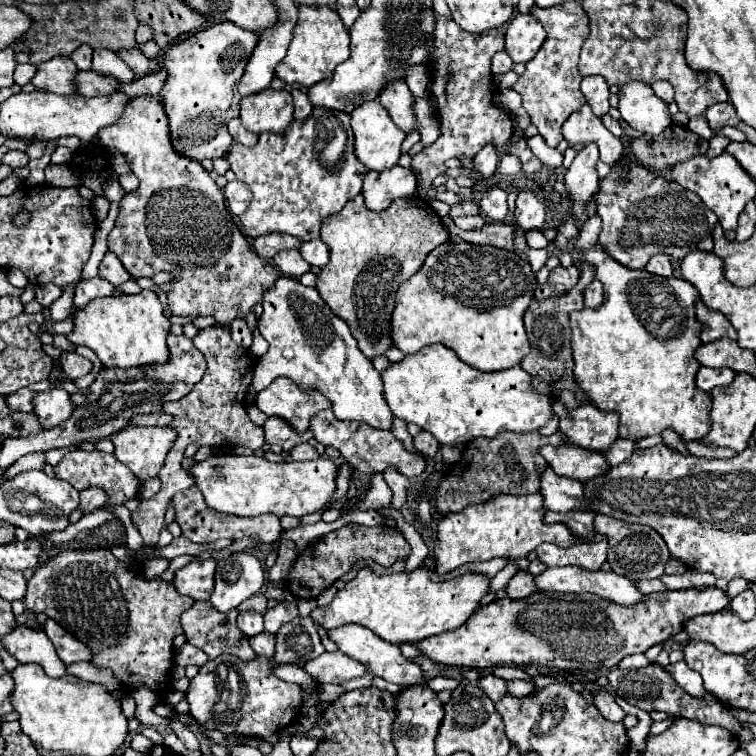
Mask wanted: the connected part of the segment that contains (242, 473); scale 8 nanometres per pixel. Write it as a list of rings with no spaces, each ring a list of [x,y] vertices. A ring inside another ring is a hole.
[[[216,455],[196,463],[190,473],[196,479],[198,489],[202,491],[204,501],[220,513],[240,517],[256,517],[262,513],[274,513],[278,517],[302,517],[306,513],[316,513],[328,505],[336,491],[338,467],[328,457],[302,463],[270,463],[260,455]]]

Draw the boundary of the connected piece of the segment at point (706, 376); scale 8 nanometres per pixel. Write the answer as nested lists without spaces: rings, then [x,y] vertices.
[[[700,367],[696,375],[696,385],[698,389],[710,393],[714,387],[720,385],[730,385],[734,381],[736,373],[732,369],[712,369],[712,367]]]

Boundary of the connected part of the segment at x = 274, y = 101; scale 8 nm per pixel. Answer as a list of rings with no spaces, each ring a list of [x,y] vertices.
[[[262,91],[240,101],[242,125],[260,133],[282,133],[292,123],[292,95],[288,91]]]

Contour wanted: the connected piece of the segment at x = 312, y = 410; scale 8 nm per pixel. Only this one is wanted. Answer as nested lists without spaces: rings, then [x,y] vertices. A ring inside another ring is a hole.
[[[280,377],[280,379],[276,379],[268,389],[264,389],[264,391],[260,391],[260,393],[256,395],[256,405],[258,405],[260,411],[264,411],[268,417],[272,417],[272,415],[282,417],[282,419],[286,419],[296,431],[306,431],[308,425],[310,425],[310,419],[312,419],[314,415],[318,415],[320,411],[324,411],[330,403],[328,403],[328,399],[326,399],[320,391],[312,391],[312,389],[304,391],[304,389],[302,389],[300,385],[296,385],[292,379]]]

